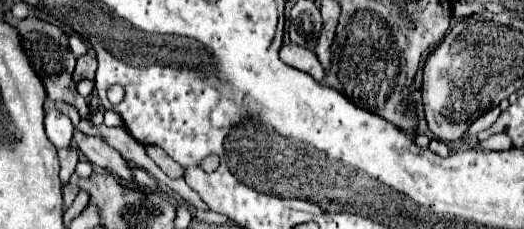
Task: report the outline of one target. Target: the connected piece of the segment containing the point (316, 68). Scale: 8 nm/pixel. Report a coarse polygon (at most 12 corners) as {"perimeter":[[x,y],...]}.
{"perimeter":[[285,44],[281,60],[317,78],[325,76],[313,50]]}

